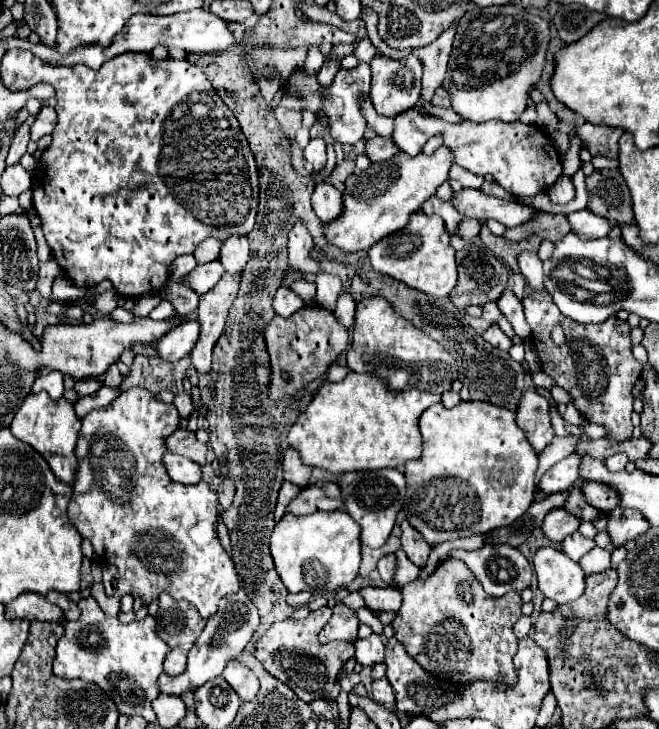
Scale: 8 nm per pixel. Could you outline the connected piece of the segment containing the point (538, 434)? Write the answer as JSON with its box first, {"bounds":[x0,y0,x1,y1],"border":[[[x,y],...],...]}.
{"bounds":[517,391,555,453],"border":[[[531,391],[521,397],[517,409],[517,423],[525,431],[527,441],[531,443],[535,453],[541,453],[555,437],[555,431],[551,427],[551,417],[549,417],[549,403],[539,393]]]}

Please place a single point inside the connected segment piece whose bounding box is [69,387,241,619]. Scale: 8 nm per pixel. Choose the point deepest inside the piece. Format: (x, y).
(122, 495)

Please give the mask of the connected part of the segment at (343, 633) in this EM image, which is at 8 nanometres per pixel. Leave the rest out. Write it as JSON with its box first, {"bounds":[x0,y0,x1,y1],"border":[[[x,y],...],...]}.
{"bounds":[319,603,359,643],"border":[[[337,603],[333,607],[333,617],[319,633],[319,641],[321,643],[329,643],[329,641],[351,641],[353,643],[357,639],[357,627],[359,627],[357,613],[345,607],[343,603]]]}

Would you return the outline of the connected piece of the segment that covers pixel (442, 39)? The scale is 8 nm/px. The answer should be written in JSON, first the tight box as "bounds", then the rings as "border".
{"bounds":[415,21,457,101],"border":[[[457,21],[451,23],[451,27],[445,33],[441,33],[431,45],[415,51],[415,55],[423,63],[423,91],[421,91],[421,95],[425,97],[425,101],[431,101],[435,89],[439,89],[443,83],[455,29],[457,29]]]}

